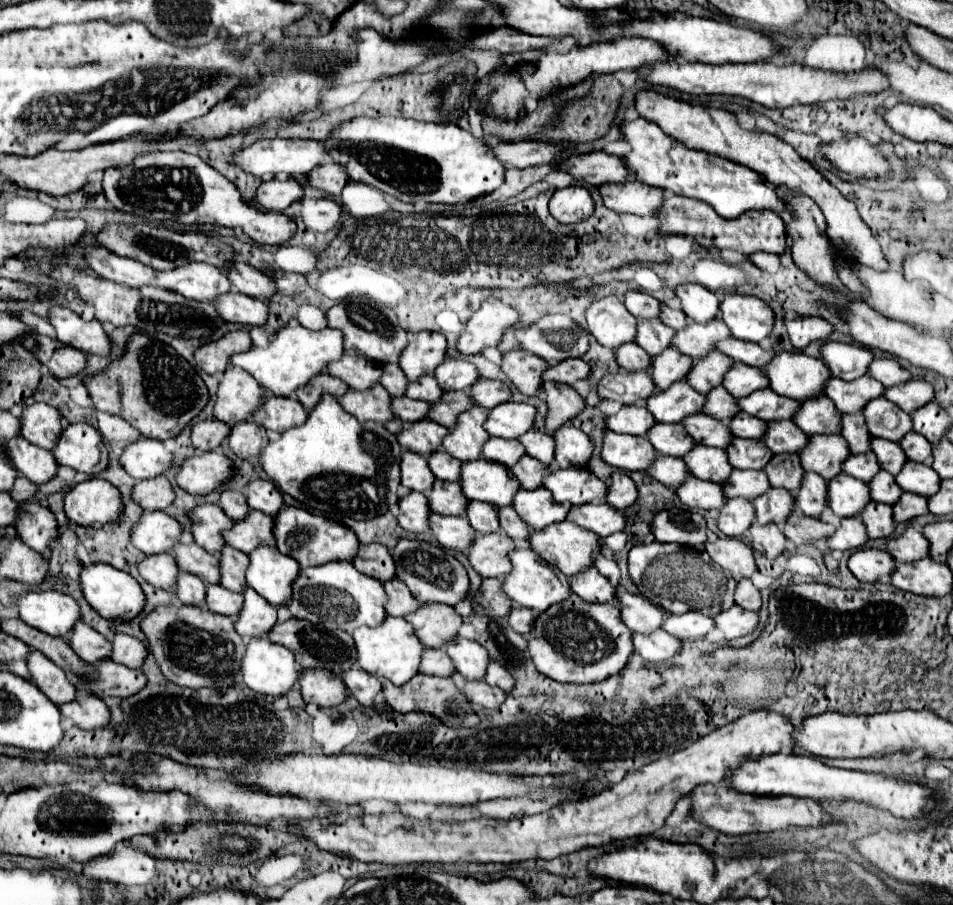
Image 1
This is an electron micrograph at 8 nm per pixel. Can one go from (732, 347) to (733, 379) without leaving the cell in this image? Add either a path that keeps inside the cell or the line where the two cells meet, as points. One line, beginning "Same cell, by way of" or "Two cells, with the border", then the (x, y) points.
Two cells, with the border (733, 361), (743, 362), (748, 366), (753, 366), (761, 369)

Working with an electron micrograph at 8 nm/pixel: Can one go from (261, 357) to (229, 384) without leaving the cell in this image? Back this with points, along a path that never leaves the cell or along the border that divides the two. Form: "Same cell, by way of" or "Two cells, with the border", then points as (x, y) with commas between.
Two cells, with the border (229, 363), (249, 372), (265, 392)

